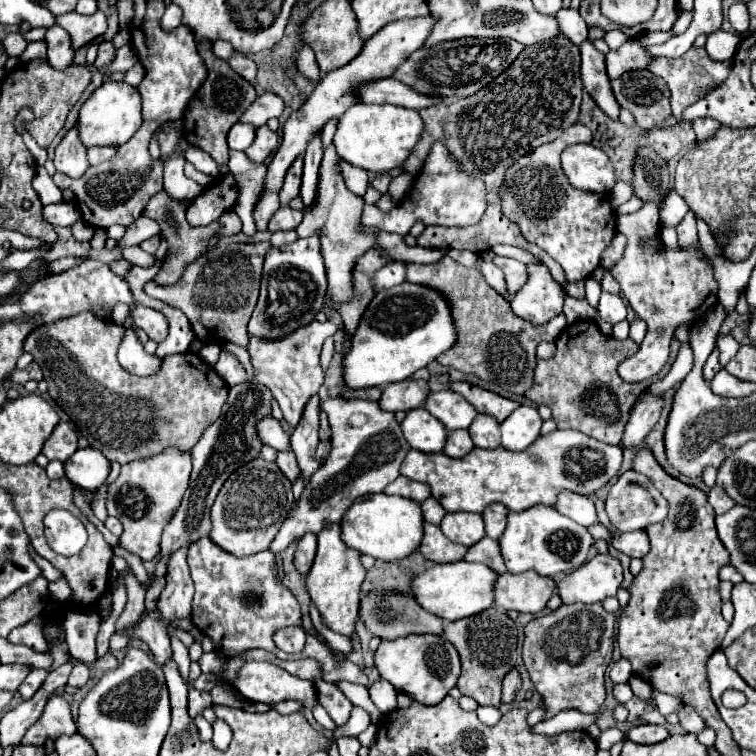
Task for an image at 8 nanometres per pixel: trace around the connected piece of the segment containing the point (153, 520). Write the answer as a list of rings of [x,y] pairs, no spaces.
[[[167,448],[155,458],[135,460],[121,466],[119,478],[109,486],[107,510],[109,516],[115,516],[123,522],[121,544],[125,550],[141,556],[143,560],[153,560],[159,554],[161,532],[171,520],[179,502],[189,486],[191,474],[191,456],[181,454],[177,448]]]

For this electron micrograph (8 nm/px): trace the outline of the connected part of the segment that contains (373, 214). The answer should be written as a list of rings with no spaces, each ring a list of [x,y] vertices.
[[[435,142],[423,166],[423,172],[415,178],[415,184],[409,196],[403,198],[403,202],[389,212],[383,212],[383,210],[377,210],[375,206],[365,204],[361,224],[405,236],[409,234],[411,226],[417,220],[423,220],[423,224],[435,224],[435,226],[447,226],[447,228],[449,226],[473,226],[481,220],[485,208],[487,208],[485,184],[477,178],[463,174],[459,168],[459,162],[455,162],[449,156],[447,148],[441,142]]]

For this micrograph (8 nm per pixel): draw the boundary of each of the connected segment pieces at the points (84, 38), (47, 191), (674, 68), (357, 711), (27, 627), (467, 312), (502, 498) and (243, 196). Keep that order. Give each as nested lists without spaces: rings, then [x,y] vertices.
[[[69,12],[69,14],[55,16],[55,24],[69,32],[73,50],[77,50],[83,44],[99,38],[107,30],[107,20],[105,20],[103,12],[95,12],[91,16]]]
[[[39,166],[37,174],[33,178],[33,188],[39,194],[39,198],[41,198],[43,204],[51,204],[51,202],[61,202],[63,200],[63,192],[55,186],[55,182],[47,174],[45,166]]]
[[[691,48],[687,50],[683,56],[679,58],[665,58],[665,56],[659,56],[659,58],[651,58],[651,66],[647,66],[647,70],[651,74],[657,74],[659,78],[663,78],[671,90],[671,108],[673,108],[673,116],[677,122],[683,122],[683,110],[693,104],[695,100],[707,96],[707,92],[715,90],[717,86],[721,86],[729,72],[731,72],[731,62],[725,60],[725,62],[715,62],[709,58],[709,54],[705,52],[705,48]]]
[[[353,706],[349,720],[347,720],[343,726],[337,726],[337,728],[333,730],[331,742],[335,742],[337,738],[343,738],[343,736],[351,736],[351,734],[353,734],[353,736],[359,736],[369,724],[371,724],[369,712],[363,710],[363,708],[359,708],[359,706]]]
[[[39,618],[31,620],[31,622],[15,628],[15,630],[11,630],[7,640],[11,644],[23,644],[23,646],[29,646],[29,648],[39,650],[39,652],[49,650],[49,644],[47,644],[47,640],[43,636],[43,628],[41,628],[41,620]]]
[[[443,256],[435,264],[407,264],[407,280],[435,288],[451,302],[459,338],[451,350],[437,358],[437,362],[465,374],[475,374],[477,378],[489,380],[493,384],[505,384],[507,392],[519,396],[523,396],[533,386],[537,344],[555,342],[555,338],[567,326],[563,314],[555,316],[543,326],[531,326],[531,322],[523,322],[523,318],[513,314],[509,302],[485,282],[477,268],[463,266],[451,256]]]
[[[555,430],[553,434],[541,436],[525,452],[509,452],[505,448],[495,448],[495,450],[473,448],[471,454],[467,454],[465,458],[449,458],[447,454],[425,454],[419,450],[409,450],[401,464],[401,474],[417,482],[427,482],[433,492],[431,496],[447,512],[483,512],[493,502],[505,504],[511,512],[523,512],[535,504],[555,506],[557,494],[563,490],[569,490],[581,496],[595,494],[605,484],[609,484],[613,476],[619,472],[621,458],[623,458],[623,450],[619,446],[599,442],[577,430]]]
[[[229,152],[229,170],[233,174],[233,178],[237,180],[239,186],[239,198],[233,206],[235,214],[239,214],[241,222],[243,222],[243,232],[247,236],[253,236],[257,232],[255,228],[255,220],[253,220],[253,208],[259,200],[261,194],[261,184],[265,180],[265,172],[267,166],[265,164],[255,164],[251,162],[245,152]]]

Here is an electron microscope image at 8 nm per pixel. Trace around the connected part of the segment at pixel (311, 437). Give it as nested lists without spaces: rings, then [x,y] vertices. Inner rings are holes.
[[[313,396],[305,406],[301,422],[291,434],[291,448],[297,456],[305,486],[309,478],[315,474],[315,470],[319,470],[319,460],[315,458],[315,448],[319,444],[317,430],[319,430],[319,396]]]

